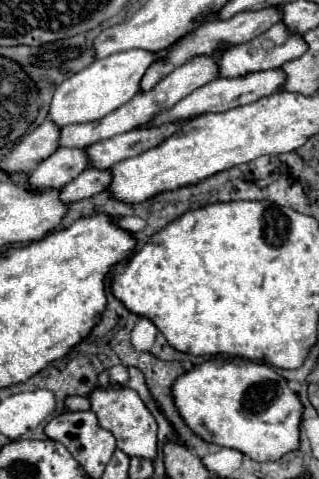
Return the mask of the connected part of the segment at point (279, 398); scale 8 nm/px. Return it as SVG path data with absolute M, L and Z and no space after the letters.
M219 356L177 376L177 380L171 386L171 394L175 408L179 410L185 424L193 430L193 434L203 438L205 442L235 448L257 462L279 460L279 456L293 452L299 446L299 424L301 424L303 406L297 394L289 390L285 378L279 376L267 364L251 362L245 358Z

